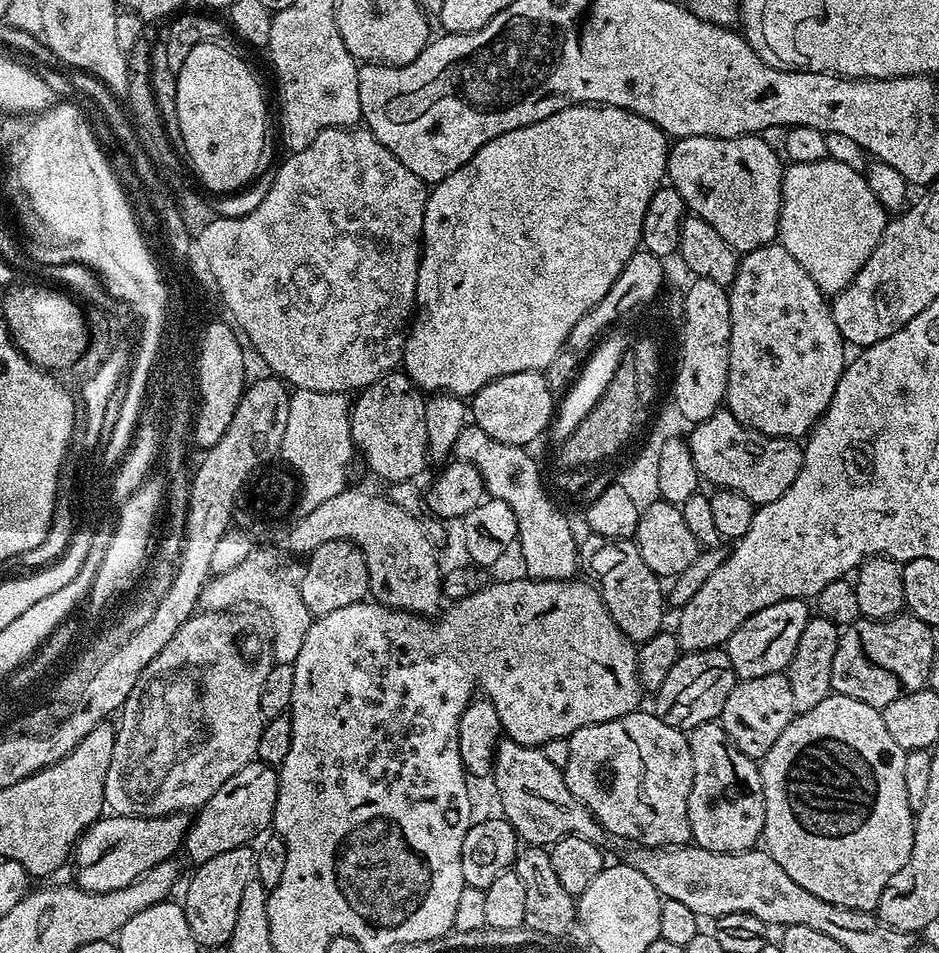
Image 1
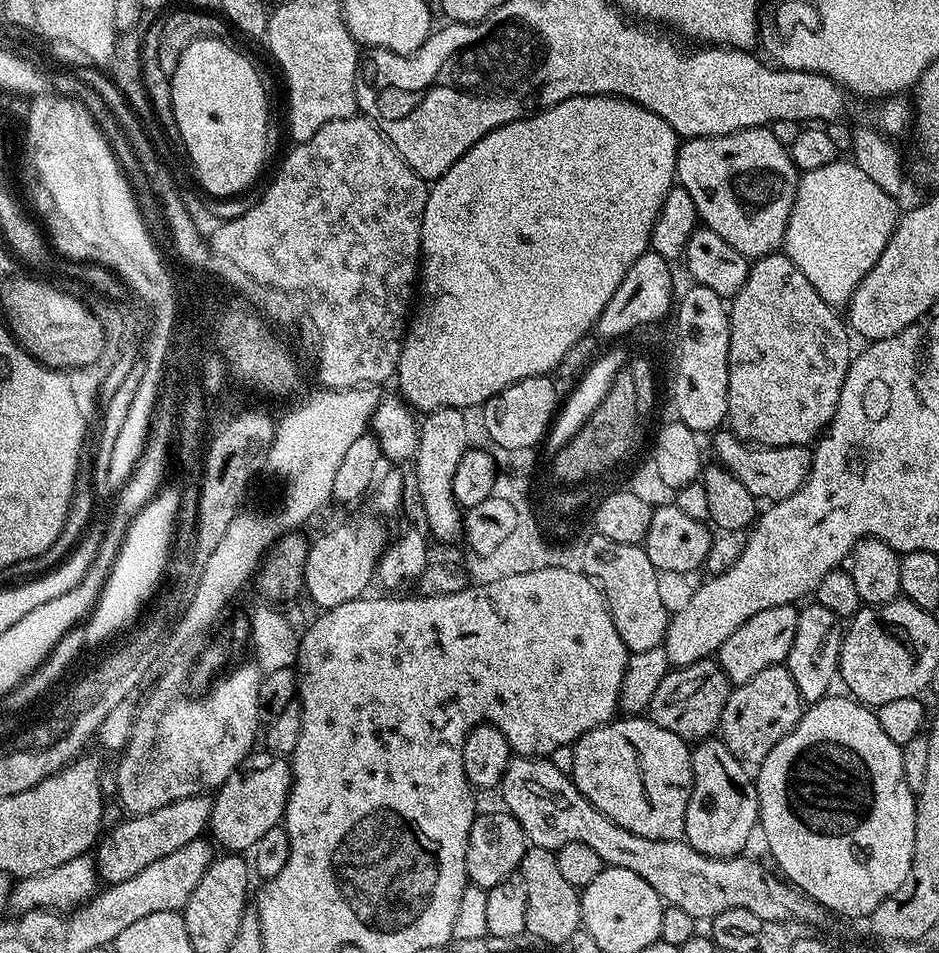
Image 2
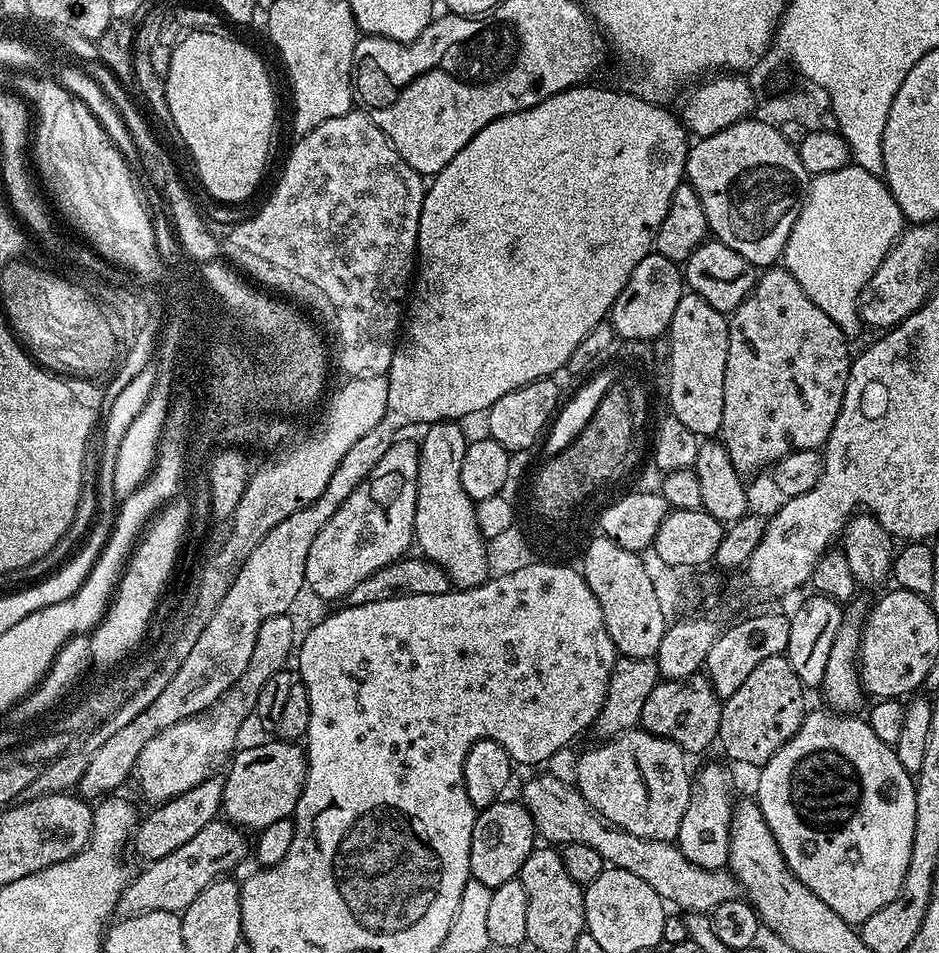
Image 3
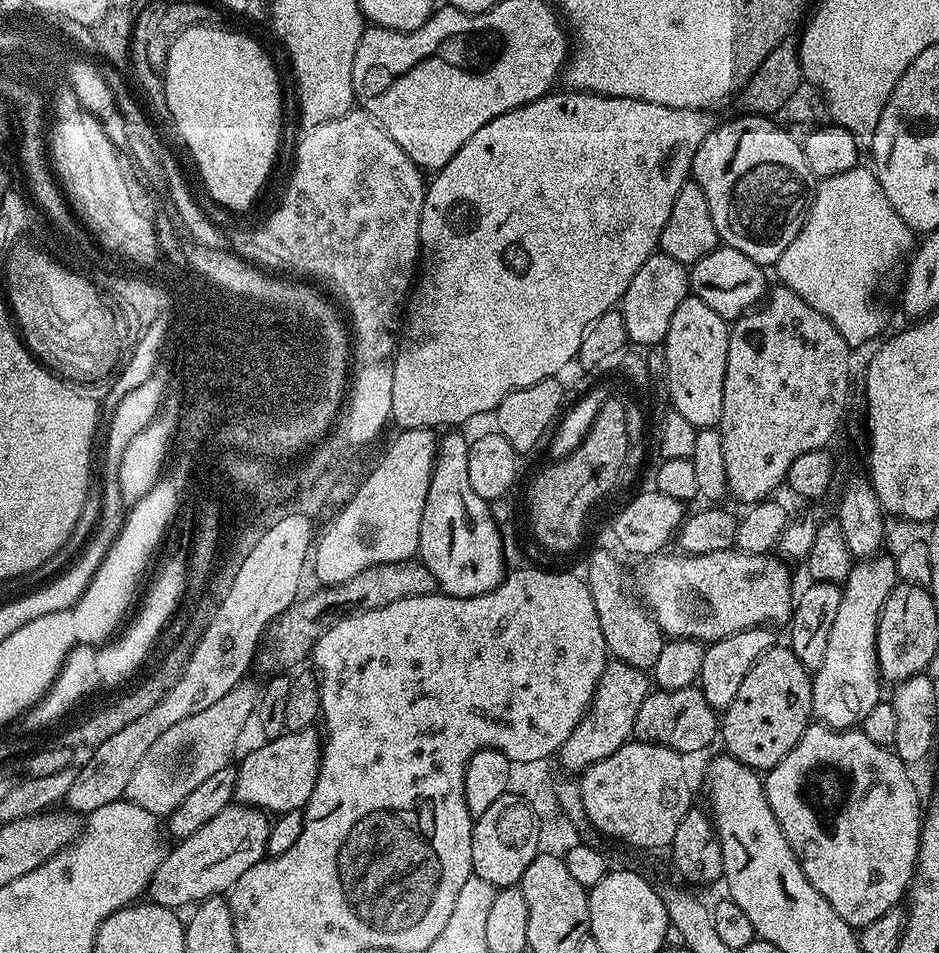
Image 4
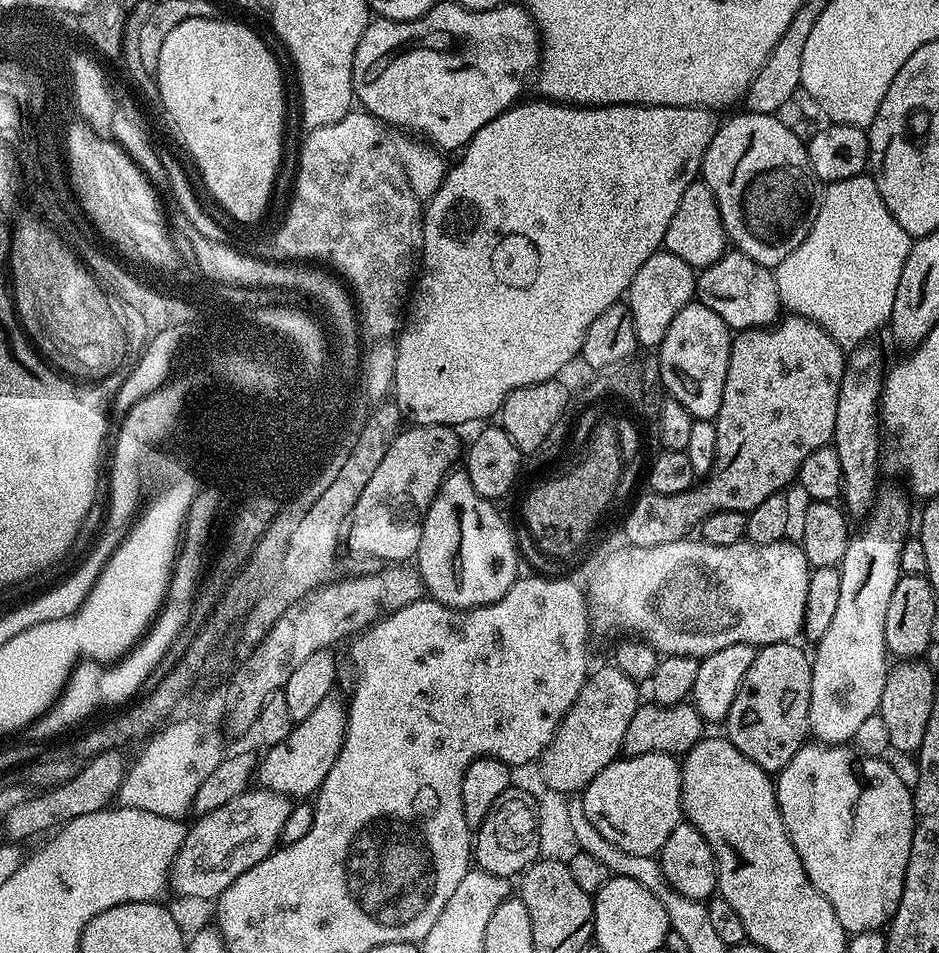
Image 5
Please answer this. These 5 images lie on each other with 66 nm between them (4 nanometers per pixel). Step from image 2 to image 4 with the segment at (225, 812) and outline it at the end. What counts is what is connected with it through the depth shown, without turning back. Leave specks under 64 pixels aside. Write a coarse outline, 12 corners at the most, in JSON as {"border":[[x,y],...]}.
{"border":[[285,731],[236,768],[235,799],[269,814],[303,810],[322,736]]}

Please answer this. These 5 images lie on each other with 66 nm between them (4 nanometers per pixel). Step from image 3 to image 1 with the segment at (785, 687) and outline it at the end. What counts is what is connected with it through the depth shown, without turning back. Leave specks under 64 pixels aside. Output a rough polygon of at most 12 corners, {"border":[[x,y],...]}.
{"border":[[787,675],[740,680],[718,722],[763,758],[797,714]]}

